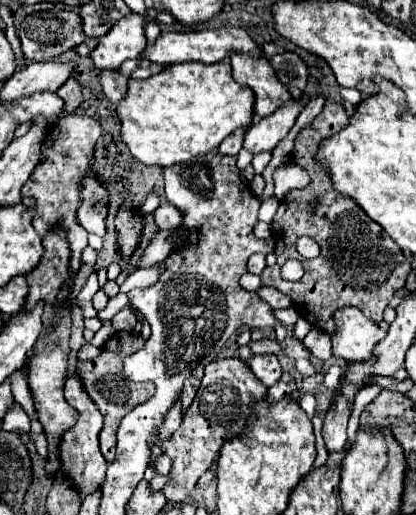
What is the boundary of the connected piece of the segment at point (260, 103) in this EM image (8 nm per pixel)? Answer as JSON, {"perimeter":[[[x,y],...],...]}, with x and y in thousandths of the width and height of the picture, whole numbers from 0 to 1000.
{"perimeter":[[[553,101],[548,117],[558,128],[558,148],[606,171],[615,186],[611,217],[625,229],[649,225],[673,202],[697,194],[692,167],[668,159],[644,113],[611,113],[591,101]]]}

